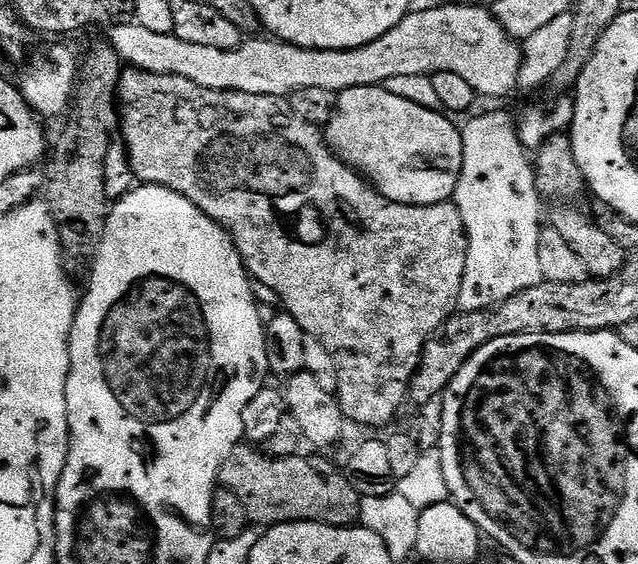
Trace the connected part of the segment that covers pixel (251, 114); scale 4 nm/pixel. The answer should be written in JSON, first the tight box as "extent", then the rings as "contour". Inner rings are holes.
{"extent":[117,67,469,429],"contour":[[[129,67],[121,74],[117,99],[119,133],[120,136],[125,136],[123,144],[129,153],[134,178],[140,184],[167,187],[183,195],[183,199],[195,203],[195,207],[199,207],[203,215],[207,215],[229,232],[229,238],[235,243],[250,278],[271,287],[271,291],[275,291],[280,308],[293,316],[306,337],[319,339],[319,343],[323,343],[323,347],[331,351],[331,359],[335,359],[339,375],[339,387],[335,396],[341,402],[341,414],[345,416],[346,422],[370,425],[373,429],[381,429],[384,425],[391,424],[396,419],[397,412],[404,407],[405,401],[407,405],[409,386],[413,384],[413,374],[421,360],[423,347],[458,308],[463,271],[467,267],[469,232],[466,231],[463,219],[452,200],[440,201],[434,205],[404,205],[389,201],[364,177],[354,173],[333,154],[324,132],[318,126],[299,119],[279,97],[251,95],[239,91],[221,93],[217,89],[199,87],[199,83],[191,83],[191,79],[183,79],[179,75],[148,73]]]}

